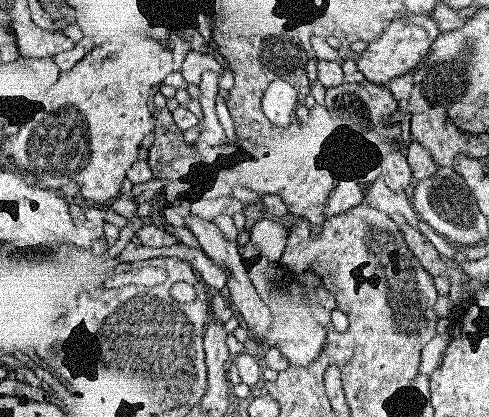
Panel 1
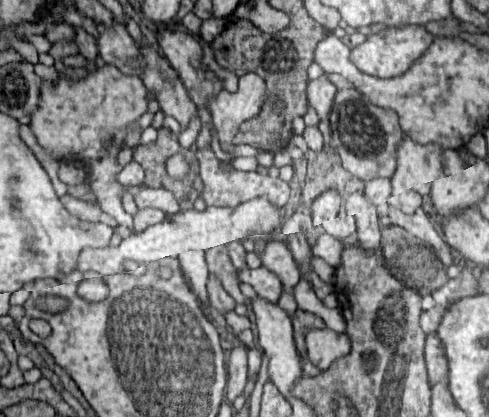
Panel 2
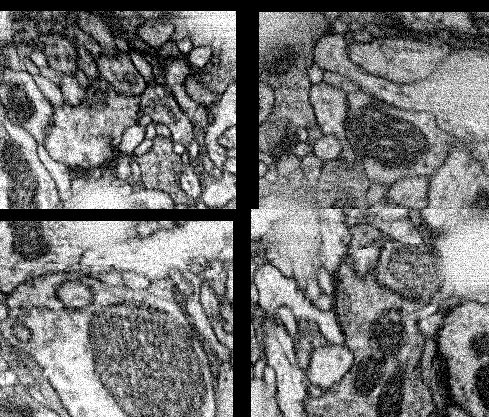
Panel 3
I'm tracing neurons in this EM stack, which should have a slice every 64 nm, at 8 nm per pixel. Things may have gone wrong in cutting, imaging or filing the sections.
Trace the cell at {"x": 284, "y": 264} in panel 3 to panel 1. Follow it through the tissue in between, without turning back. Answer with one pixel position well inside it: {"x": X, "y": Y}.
{"x": 272, "y": 238}

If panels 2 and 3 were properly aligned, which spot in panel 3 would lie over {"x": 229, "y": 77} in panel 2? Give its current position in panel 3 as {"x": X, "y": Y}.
{"x": 217, "y": 90}

